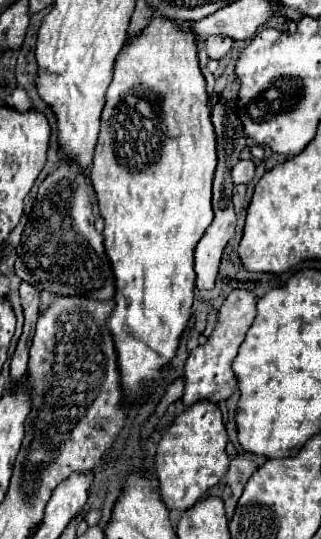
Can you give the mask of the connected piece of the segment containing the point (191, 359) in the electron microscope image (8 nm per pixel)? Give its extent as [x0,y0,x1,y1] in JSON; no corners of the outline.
[182,288,258,406]

